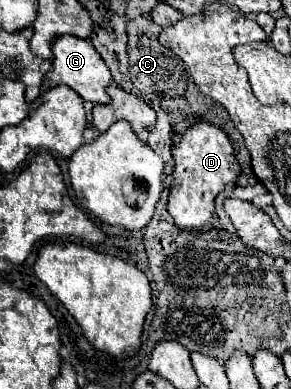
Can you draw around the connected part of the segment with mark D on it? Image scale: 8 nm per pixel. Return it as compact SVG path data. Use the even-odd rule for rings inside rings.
M208 122L192 124L178 144L172 148L176 170L174 170L174 186L168 198L168 212L172 214L178 228L184 230L202 230L208 232L216 224L214 198L226 184L236 182L240 174L240 166L234 156L234 148L228 140L228 134Z

